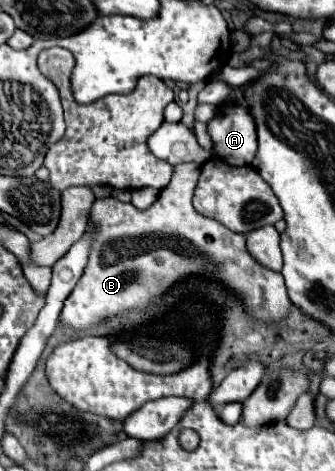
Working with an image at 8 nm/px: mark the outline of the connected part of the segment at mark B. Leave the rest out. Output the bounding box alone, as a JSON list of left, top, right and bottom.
[61,163,291,329]

